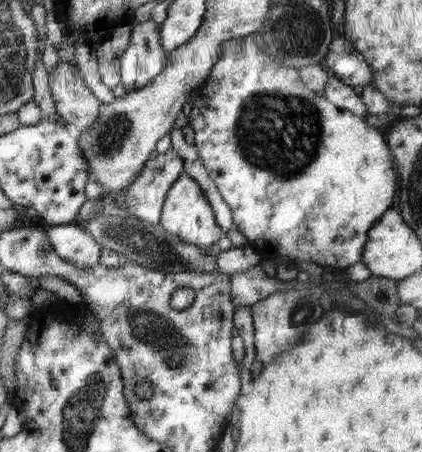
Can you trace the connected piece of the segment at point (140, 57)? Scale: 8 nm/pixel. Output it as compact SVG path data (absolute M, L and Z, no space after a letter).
M150 18L148 21L144 21L133 27L130 44L122 55L120 66L121 83L126 92L131 93L140 90L152 82L164 70L167 56L168 52L162 47L160 40L160 27L158 23L152 21Z

